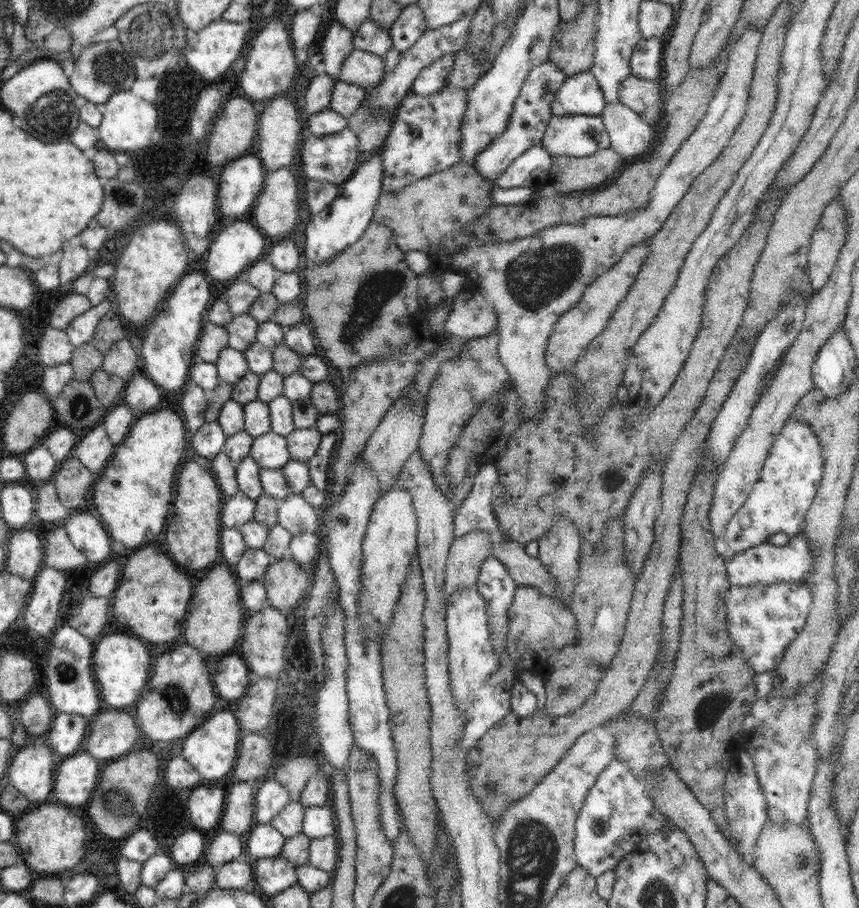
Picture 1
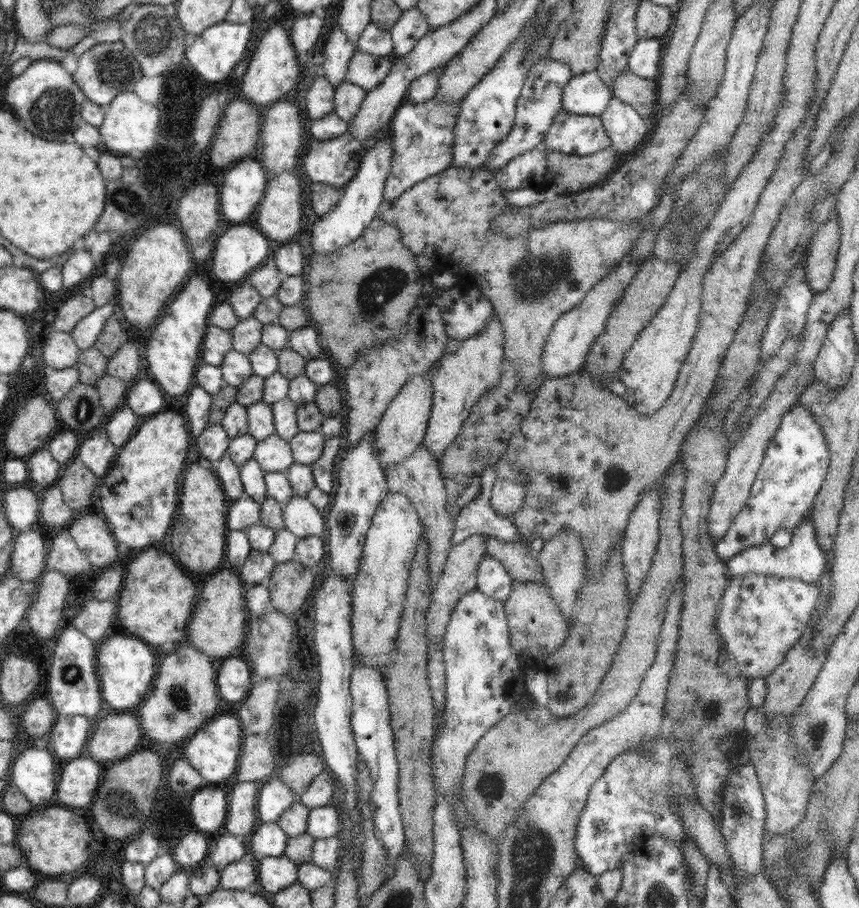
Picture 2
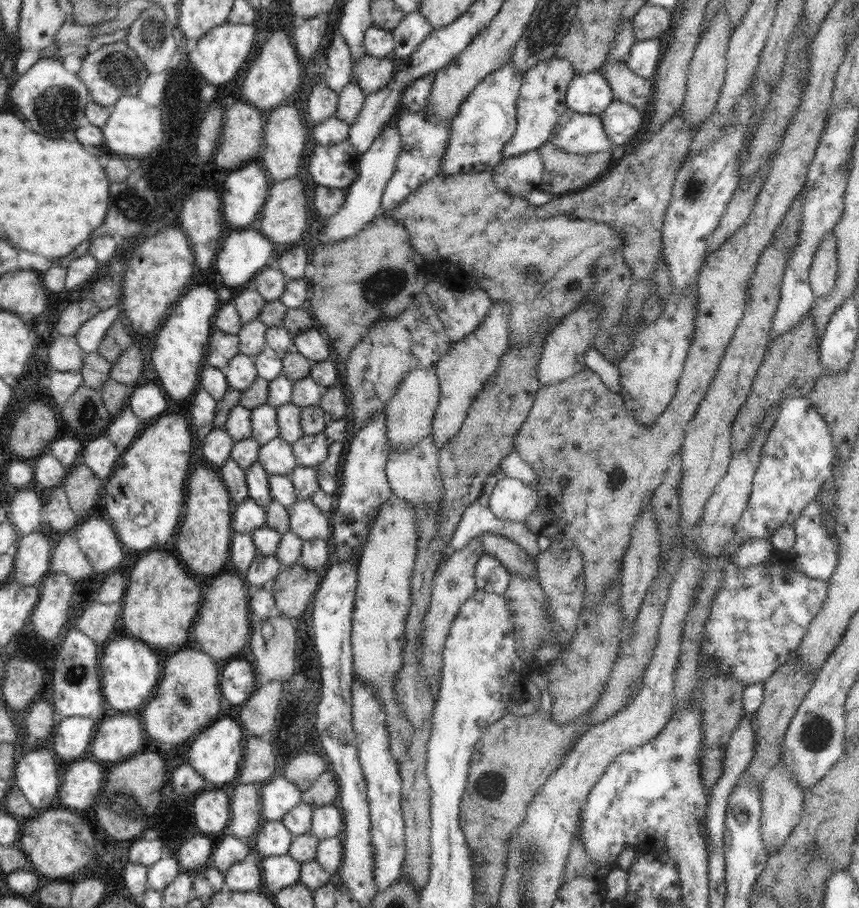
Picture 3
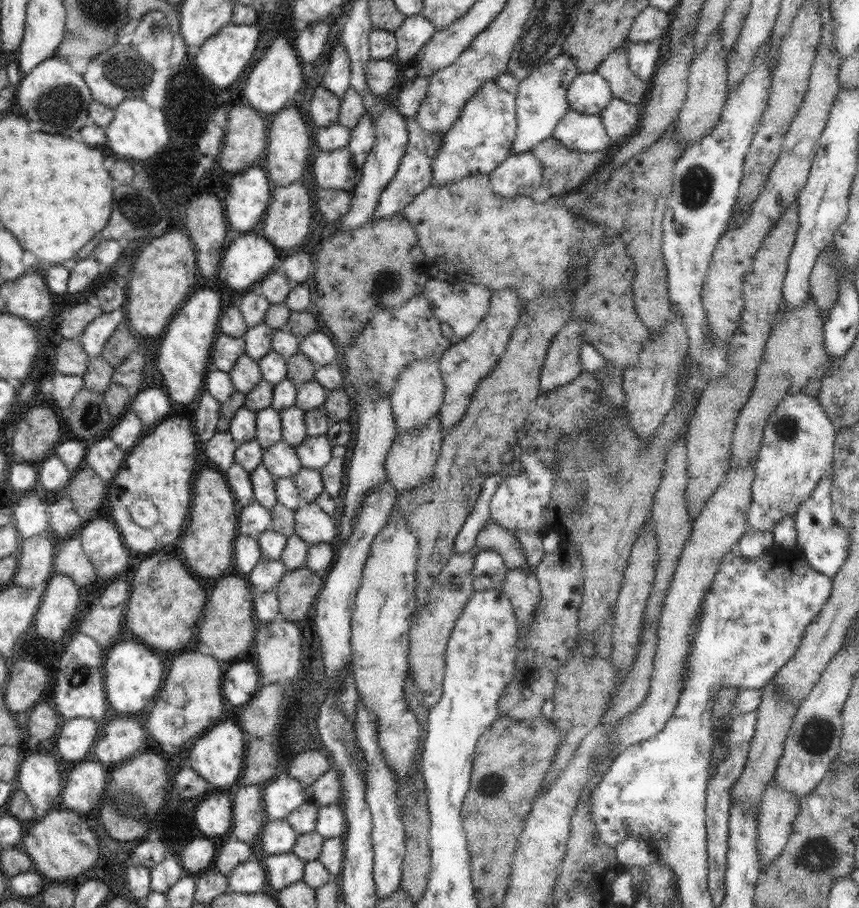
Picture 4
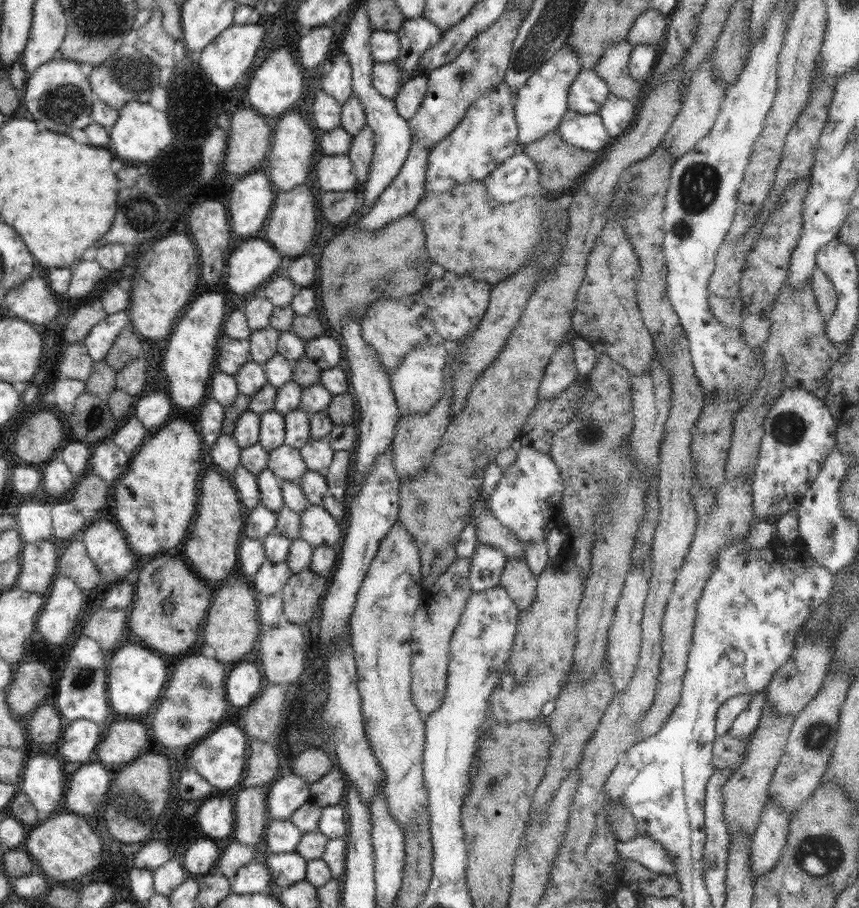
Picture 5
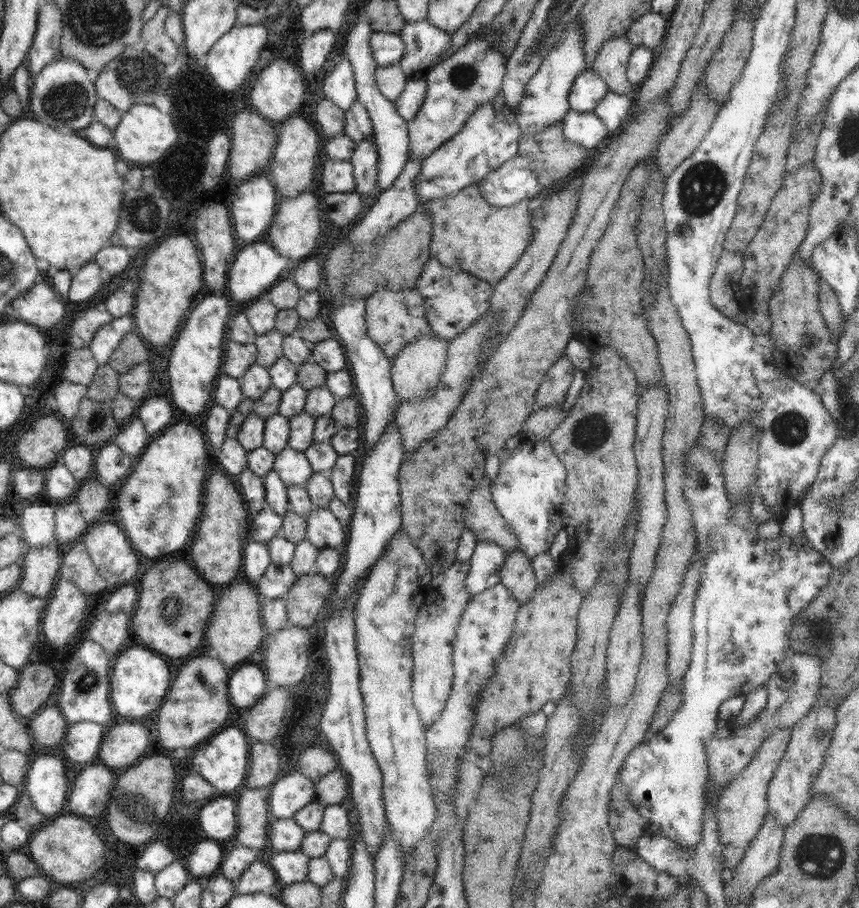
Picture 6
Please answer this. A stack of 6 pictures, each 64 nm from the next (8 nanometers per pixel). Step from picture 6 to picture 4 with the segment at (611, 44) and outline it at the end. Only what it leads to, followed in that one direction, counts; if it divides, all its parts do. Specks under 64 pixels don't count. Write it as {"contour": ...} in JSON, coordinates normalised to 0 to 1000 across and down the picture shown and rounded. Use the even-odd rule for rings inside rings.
{"contour":[[[731,47],[710,57],[693,79],[705,88],[715,107],[747,117],[753,110],[757,91],[744,88],[732,77],[730,59],[732,51]]]}

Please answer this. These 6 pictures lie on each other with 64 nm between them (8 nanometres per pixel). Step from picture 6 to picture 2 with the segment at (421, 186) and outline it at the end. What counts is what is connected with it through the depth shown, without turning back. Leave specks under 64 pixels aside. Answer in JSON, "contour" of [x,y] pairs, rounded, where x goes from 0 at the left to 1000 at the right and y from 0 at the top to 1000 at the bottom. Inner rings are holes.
{"contour":[[[620,20],[611,29],[607,40],[589,55],[587,61],[582,62],[582,66],[577,68],[573,77],[542,104],[540,110],[537,110],[536,124],[533,124],[531,140],[529,140],[529,150],[531,151],[529,151],[526,175],[523,184],[547,187],[566,186],[575,163],[579,163],[577,159],[594,148],[594,143],[598,139],[602,110],[608,100],[614,80],[622,72],[622,66],[611,59],[611,53],[616,51],[616,33],[618,31],[620,31]]]}

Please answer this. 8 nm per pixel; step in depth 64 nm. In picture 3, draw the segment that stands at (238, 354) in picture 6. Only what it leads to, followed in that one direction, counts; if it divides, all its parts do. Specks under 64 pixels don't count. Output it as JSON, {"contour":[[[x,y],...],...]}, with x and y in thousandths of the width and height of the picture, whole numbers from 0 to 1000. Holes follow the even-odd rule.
{"contour":[[[255,362],[247,363],[237,396],[240,402],[261,407],[265,403],[265,399],[279,389],[277,381],[279,381],[277,369],[265,368]]]}

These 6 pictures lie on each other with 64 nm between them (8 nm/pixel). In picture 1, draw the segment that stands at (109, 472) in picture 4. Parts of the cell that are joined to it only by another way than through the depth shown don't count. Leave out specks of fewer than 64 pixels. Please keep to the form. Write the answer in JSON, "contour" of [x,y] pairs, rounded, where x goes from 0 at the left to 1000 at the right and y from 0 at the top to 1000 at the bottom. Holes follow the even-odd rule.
{"contour":[[[113,468],[91,482],[81,503],[88,503],[102,518],[114,522],[130,504],[135,490],[128,485],[122,471]]]}

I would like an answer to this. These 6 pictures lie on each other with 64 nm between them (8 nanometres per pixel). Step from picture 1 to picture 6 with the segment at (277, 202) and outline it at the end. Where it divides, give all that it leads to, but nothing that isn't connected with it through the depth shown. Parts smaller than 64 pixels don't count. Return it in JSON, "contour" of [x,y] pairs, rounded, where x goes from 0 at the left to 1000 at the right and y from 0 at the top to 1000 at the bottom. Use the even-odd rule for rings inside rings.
{"contour":[[[361,210],[347,214],[345,218],[328,218],[328,222],[321,227],[321,236],[319,242],[312,251],[312,260],[314,270],[327,281],[335,283],[343,290],[363,284],[370,267],[370,260],[375,258],[373,251],[373,231],[370,231],[373,220]],[[363,278],[363,280],[361,280]]]}

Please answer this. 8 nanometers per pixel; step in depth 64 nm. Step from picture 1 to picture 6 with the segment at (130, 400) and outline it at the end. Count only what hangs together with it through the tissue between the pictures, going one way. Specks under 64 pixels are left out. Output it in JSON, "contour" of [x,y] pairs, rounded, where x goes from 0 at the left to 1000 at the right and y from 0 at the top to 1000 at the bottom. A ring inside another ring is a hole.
{"contour":[[[179,436],[162,444],[158,457],[168,471],[178,480],[184,480],[198,469],[200,463],[200,446],[193,438]]]}

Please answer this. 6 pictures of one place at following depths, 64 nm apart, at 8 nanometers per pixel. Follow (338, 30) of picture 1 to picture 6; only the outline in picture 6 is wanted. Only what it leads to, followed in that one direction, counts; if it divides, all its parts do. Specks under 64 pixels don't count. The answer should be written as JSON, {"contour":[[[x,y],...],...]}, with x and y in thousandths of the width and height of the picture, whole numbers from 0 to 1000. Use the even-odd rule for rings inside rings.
{"contour":[[[405,65],[389,70],[389,77],[377,85],[375,104],[399,122],[405,121],[416,111],[411,76]]]}

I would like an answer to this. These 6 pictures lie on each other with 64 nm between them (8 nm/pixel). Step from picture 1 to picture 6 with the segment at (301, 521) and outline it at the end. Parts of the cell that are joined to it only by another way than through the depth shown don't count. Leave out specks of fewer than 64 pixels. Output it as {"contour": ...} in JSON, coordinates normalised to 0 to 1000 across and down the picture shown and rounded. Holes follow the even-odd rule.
{"contour":[[[368,559],[356,573],[359,577],[356,595],[367,604],[391,607],[404,601],[405,583],[402,583],[384,562]]]}

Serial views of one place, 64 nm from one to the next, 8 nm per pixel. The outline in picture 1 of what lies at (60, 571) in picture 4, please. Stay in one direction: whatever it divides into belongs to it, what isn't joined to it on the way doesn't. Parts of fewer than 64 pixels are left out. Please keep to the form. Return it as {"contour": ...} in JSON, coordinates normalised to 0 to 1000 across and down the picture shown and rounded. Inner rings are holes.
{"contour":[[[71,578],[56,584],[51,589],[54,594],[51,624],[73,629],[98,626],[104,620],[98,610],[84,600],[81,591]]]}

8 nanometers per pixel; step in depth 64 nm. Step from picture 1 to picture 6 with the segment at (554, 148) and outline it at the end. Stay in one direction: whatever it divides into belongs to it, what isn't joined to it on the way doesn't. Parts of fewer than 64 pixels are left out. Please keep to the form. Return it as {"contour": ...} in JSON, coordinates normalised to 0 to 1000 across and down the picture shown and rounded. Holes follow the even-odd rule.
{"contour":[[[662,120],[654,132],[655,150],[662,156],[685,165],[698,161],[710,151],[701,132],[689,124],[676,124]]]}

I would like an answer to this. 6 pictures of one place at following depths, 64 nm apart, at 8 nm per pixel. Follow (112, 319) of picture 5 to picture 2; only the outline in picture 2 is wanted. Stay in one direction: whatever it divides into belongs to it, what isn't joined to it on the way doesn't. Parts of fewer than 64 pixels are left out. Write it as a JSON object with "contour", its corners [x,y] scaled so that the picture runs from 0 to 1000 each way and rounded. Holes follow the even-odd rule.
{"contour":[[[133,331],[130,335],[127,334],[122,337],[113,338],[107,346],[102,346],[100,350],[95,350],[86,359],[86,363],[81,366],[81,369],[86,371],[86,376],[88,376],[92,384],[102,385],[102,383],[109,382],[109,377],[116,370],[123,352],[135,344],[136,339],[136,335],[133,335]]]}

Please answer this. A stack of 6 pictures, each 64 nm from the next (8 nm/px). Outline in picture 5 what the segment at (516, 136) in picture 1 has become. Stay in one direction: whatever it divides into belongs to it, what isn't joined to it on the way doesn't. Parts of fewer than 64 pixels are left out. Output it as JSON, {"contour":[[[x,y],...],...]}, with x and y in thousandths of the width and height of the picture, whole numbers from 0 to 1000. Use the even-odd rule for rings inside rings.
{"contour":[[[658,47],[633,72],[633,76],[622,79],[620,84],[605,97],[600,112],[600,131],[603,138],[603,167],[609,161],[629,154],[647,143],[661,123],[660,108],[662,96],[676,79],[675,65],[671,55]]]}

